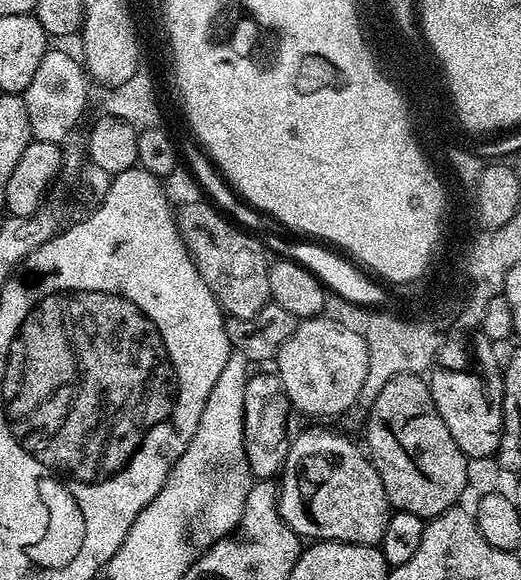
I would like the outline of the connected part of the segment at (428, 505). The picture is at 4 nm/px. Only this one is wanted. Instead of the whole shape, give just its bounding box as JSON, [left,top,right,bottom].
[366,375,469,521]

